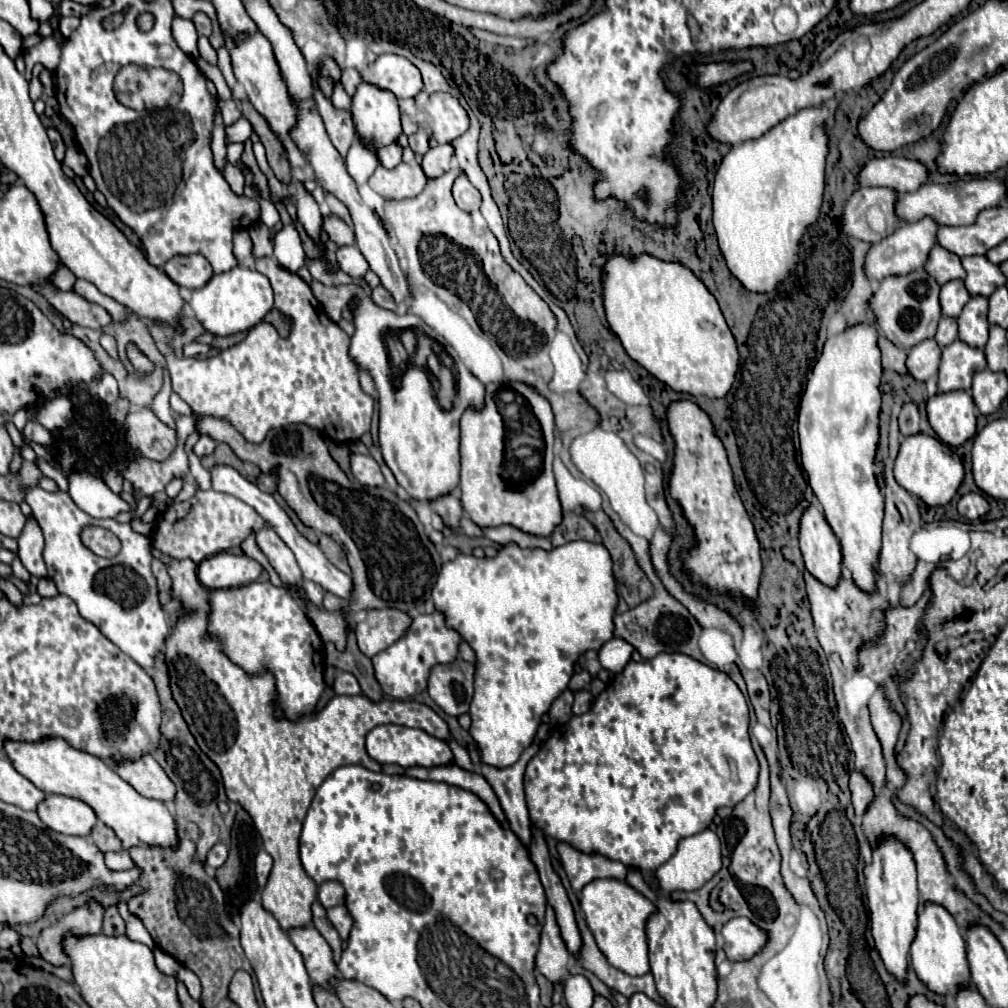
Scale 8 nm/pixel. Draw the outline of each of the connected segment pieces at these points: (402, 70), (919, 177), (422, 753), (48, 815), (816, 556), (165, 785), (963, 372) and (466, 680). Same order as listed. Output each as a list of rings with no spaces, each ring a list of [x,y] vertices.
[[[380,55],[364,71],[342,71],[342,87],[348,95],[352,95],[360,83],[368,83],[376,89],[390,91],[396,99],[412,99],[422,91],[420,71],[400,55]]]
[[[880,157],[872,159],[860,171],[862,185],[890,187],[896,193],[914,193],[928,183],[928,169],[916,159]]]
[[[396,724],[379,725],[366,735],[366,751],[378,763],[396,763],[400,767],[436,767],[452,761],[452,751],[446,741],[428,735],[426,731]]]
[[[54,793],[46,795],[38,803],[36,811],[44,825],[62,835],[86,837],[98,821],[92,807],[88,807],[84,801]]]
[[[810,505],[800,521],[800,551],[808,573],[822,585],[834,589],[842,577],[840,543],[836,541],[824,515]]]
[[[142,755],[140,759],[132,761],[122,761],[112,765],[114,771],[130,783],[140,795],[158,799],[158,801],[172,801],[176,787],[164,773],[164,769],[156,763],[152,755]]]
[[[956,339],[954,343],[942,349],[940,361],[940,379],[938,391],[970,391],[972,375],[980,369],[986,369],[986,355],[978,347],[970,347],[968,343]]]
[[[456,659],[448,665],[436,665],[428,679],[430,697],[454,717],[468,713],[474,695],[476,665]]]

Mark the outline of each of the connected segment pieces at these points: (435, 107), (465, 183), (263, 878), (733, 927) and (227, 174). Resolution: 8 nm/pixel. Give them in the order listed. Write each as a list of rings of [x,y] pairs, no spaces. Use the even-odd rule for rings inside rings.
[[[434,93],[426,99],[426,111],[432,115],[430,135],[438,143],[450,143],[468,129],[466,109],[448,93]]]
[[[460,173],[452,185],[452,195],[454,201],[460,209],[464,211],[476,211],[480,207],[480,193],[472,187],[472,183],[468,181],[468,177],[464,177],[464,173]]]
[[[258,851],[256,865],[254,865],[254,873],[256,873],[256,881],[258,881],[260,887],[266,885],[270,871],[272,871],[272,857],[266,851]]]
[[[734,917],[726,921],[720,933],[724,937],[724,953],[732,961],[750,959],[766,943],[766,933],[752,925],[746,917]]]
[[[228,163],[224,169],[224,179],[228,181],[234,195],[238,195],[238,197],[244,195],[244,175],[242,175],[242,171],[238,171],[238,167]]]

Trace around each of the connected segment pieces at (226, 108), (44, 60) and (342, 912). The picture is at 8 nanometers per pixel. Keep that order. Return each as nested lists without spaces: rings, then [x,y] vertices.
[[[232,97],[232,99],[224,101],[220,109],[222,109],[222,119],[224,119],[224,125],[230,125],[230,123],[234,123],[236,119],[240,119],[240,117],[242,117],[242,111],[240,111],[240,101],[238,101],[236,97]]]
[[[52,35],[52,37],[42,39],[36,47],[24,53],[24,59],[26,59],[24,76],[28,82],[32,78],[32,69],[36,63],[42,63],[48,71],[56,71],[60,63],[60,55],[62,55],[62,43],[64,39],[60,35]]]
[[[340,905],[340,907],[332,907],[332,909],[328,911],[328,917],[330,917],[332,925],[338,929],[340,939],[343,942],[347,941],[350,927],[352,927],[352,919],[350,919],[346,907],[344,907],[344,905]]]

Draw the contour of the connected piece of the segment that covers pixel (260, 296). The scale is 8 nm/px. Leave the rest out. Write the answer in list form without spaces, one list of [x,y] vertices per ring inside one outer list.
[[[238,265],[226,273],[214,275],[204,287],[194,289],[190,297],[190,307],[194,309],[196,319],[204,325],[206,331],[224,337],[258,325],[264,315],[272,309],[272,299],[274,297],[270,281],[256,269]]]

